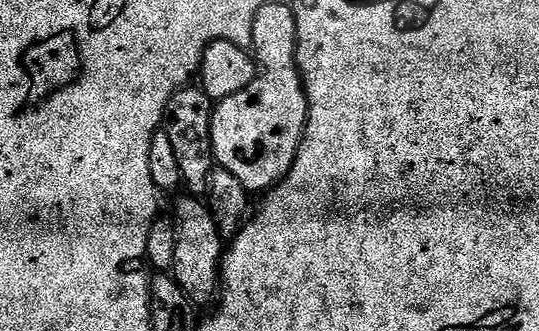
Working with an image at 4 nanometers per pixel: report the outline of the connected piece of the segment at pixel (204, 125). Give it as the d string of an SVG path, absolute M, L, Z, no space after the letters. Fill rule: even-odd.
M191 85L180 88L164 109L160 129L172 144L176 162L180 165L182 187L190 190L187 192L194 197L205 196L210 174L216 166L212 149L212 113L215 106L215 100L204 93L201 85Z

